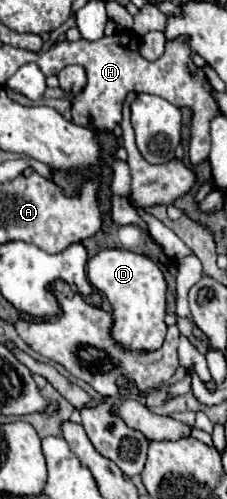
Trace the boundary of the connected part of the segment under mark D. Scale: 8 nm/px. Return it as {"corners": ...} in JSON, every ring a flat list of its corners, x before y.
{"corners":[[107,248,89,258,87,274,91,284,101,290,113,306,113,338,133,350,157,350,165,340,165,292,167,284,159,268,141,254]]}

